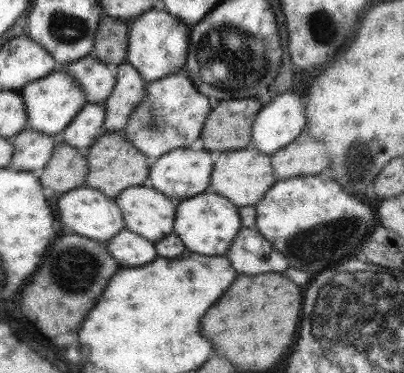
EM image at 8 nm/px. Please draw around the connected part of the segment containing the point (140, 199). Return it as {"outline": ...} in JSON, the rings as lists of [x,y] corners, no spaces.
{"outline":[[[129,186],[114,197],[123,227],[155,243],[172,233],[176,201],[147,186]]]}

